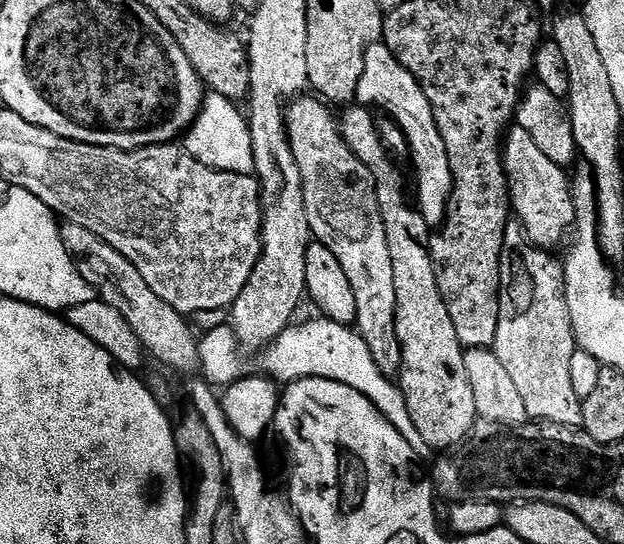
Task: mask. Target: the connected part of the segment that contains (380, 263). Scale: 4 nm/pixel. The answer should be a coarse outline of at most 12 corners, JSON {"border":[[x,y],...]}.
{"border":[[320,98],[288,104],[312,238],[396,380],[395,269],[371,169]]}

